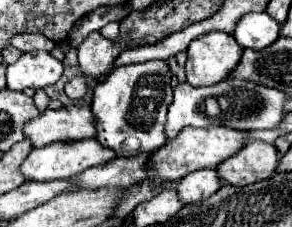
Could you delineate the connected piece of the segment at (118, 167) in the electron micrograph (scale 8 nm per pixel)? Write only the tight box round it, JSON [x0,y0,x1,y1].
[78,154,148,188]

